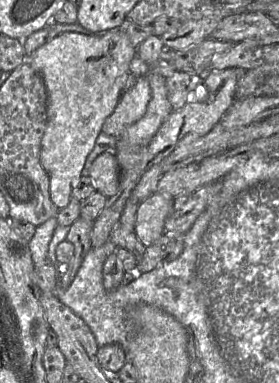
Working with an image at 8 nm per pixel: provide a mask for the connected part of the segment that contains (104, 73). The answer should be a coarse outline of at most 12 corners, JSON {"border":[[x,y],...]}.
{"border":[[119,28],[28,57],[46,86],[40,161],[59,209],[125,91]]}

